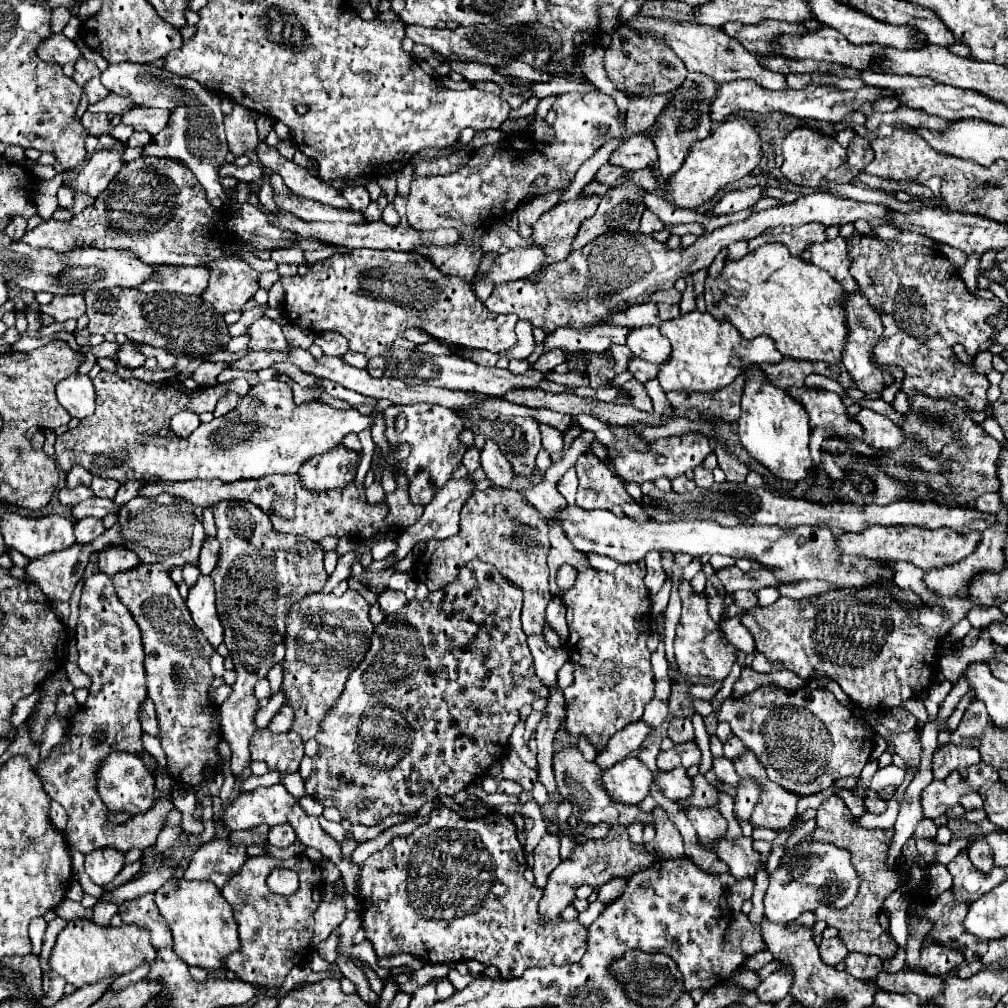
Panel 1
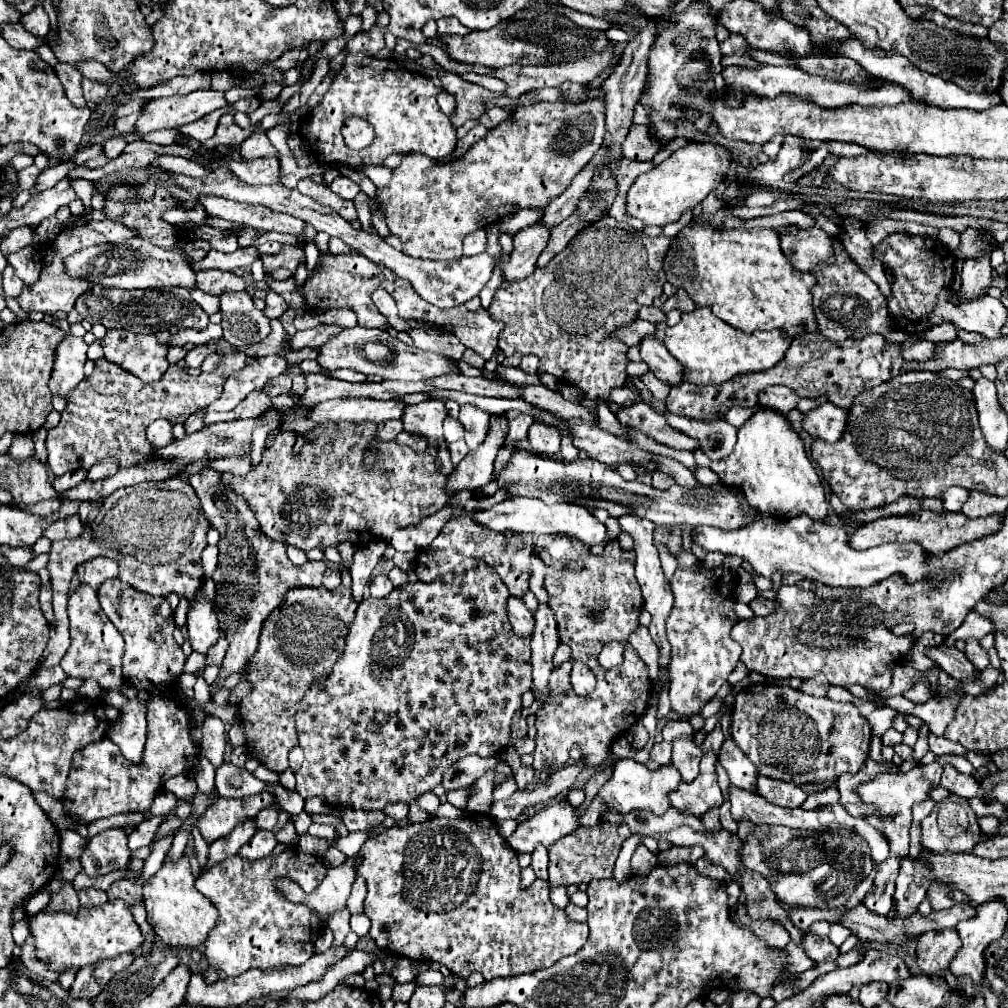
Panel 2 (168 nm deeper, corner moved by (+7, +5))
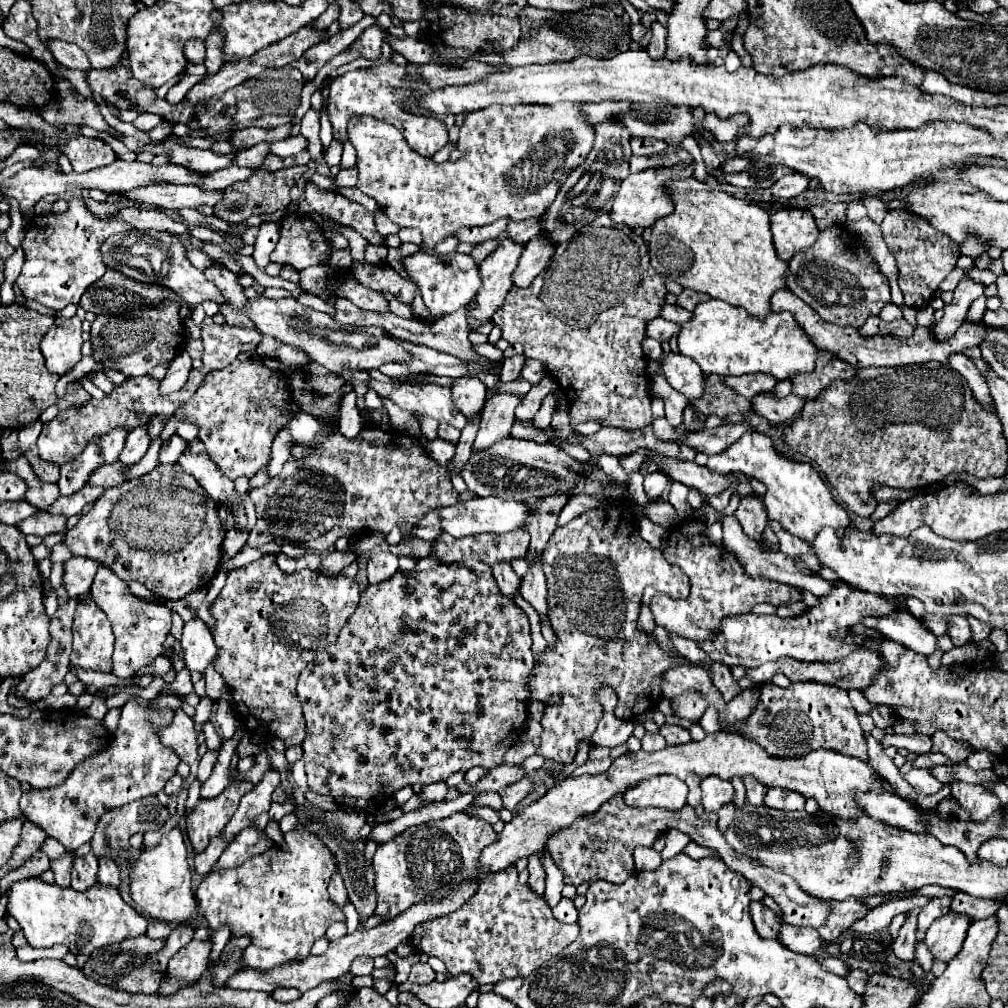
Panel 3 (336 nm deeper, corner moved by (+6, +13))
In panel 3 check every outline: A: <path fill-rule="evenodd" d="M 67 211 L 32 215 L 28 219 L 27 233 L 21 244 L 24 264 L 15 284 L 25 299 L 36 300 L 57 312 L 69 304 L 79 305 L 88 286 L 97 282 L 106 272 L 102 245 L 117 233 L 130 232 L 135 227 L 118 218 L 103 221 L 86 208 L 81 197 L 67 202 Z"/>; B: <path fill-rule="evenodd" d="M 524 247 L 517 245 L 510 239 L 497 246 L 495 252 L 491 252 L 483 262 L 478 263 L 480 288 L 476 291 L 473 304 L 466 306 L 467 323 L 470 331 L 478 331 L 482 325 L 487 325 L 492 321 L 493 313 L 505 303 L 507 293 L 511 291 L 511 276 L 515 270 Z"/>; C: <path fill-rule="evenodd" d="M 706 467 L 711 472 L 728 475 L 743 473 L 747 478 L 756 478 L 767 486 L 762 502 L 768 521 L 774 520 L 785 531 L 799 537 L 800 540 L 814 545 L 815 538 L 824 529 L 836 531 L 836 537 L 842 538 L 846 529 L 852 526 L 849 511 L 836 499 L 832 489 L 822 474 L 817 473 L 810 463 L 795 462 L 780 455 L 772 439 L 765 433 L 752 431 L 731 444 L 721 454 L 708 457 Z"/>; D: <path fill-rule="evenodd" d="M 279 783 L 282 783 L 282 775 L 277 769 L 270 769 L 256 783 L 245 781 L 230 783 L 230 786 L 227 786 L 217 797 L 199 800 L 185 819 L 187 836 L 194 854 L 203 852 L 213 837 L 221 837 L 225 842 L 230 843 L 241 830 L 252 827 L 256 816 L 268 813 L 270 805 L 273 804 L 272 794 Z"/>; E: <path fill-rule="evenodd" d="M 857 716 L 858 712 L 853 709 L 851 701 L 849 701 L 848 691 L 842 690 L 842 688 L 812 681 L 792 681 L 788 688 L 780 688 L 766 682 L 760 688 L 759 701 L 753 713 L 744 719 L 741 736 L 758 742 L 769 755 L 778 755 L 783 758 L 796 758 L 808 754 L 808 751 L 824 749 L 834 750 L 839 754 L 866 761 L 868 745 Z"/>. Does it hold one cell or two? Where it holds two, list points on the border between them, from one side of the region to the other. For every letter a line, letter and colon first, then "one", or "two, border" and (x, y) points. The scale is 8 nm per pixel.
A: one
B: one
C: one
D: two, border (254, 783), (240, 798), (236, 809), (224, 826), (220, 836)
E: one

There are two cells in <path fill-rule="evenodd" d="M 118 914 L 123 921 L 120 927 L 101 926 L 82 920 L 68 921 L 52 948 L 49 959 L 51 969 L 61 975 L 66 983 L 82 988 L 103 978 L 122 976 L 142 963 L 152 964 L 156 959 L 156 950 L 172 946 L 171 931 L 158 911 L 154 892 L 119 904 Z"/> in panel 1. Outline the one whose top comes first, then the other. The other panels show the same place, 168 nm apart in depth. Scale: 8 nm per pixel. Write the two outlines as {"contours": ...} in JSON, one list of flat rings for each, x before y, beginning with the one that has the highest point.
{"contours":[[[154,892,130,899,118,906,118,914,125,924,137,925,149,931,151,943,155,950,172,946,172,936,167,922,158,911]],[[71,920,57,937,49,966,61,975,66,983,82,988,100,982,103,978,122,976,142,963,152,964,154,959,156,950,151,943,149,931,145,928,125,923,120,927,111,927,90,921]]]}

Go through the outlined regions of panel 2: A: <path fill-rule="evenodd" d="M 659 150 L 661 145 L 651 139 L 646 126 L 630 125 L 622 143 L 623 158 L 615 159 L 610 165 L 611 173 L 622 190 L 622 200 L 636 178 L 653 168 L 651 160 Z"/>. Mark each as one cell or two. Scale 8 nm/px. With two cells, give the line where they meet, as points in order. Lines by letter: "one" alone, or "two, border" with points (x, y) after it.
A: two, border (623, 157), (638, 161), (650, 161)

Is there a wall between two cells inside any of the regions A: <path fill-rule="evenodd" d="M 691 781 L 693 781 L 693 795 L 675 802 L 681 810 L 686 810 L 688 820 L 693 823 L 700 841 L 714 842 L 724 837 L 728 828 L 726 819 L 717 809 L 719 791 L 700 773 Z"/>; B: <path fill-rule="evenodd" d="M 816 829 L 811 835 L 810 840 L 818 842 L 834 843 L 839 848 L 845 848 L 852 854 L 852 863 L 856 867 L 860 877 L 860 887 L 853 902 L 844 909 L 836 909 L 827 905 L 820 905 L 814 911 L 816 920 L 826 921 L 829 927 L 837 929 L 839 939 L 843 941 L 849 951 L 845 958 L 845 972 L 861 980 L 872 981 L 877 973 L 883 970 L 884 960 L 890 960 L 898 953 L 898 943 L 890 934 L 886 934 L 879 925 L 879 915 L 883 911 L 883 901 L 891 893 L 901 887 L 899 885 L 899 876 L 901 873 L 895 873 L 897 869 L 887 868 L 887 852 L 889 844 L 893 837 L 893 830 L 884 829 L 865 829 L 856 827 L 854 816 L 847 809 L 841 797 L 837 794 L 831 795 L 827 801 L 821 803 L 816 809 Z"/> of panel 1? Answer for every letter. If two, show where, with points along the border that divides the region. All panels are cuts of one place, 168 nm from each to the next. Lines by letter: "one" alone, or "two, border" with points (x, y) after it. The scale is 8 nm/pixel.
A: two, border (716, 808), (701, 808), (691, 805), (686, 810)
B: two, border (849, 952), (872, 953), (884, 959)

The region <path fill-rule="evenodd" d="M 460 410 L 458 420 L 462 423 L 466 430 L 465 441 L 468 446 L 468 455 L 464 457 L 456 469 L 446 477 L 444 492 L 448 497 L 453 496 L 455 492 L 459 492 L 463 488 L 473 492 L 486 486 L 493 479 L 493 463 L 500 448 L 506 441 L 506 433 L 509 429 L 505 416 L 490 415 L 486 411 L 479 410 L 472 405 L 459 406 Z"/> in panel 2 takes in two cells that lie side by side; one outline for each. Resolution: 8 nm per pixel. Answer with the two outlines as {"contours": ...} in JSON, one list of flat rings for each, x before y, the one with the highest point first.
{"contours":[[[472,405,459,406,458,420,466,430,465,441,469,451,478,449,490,430,491,415]],[[492,415,490,422,490,430,485,441,478,449,468,451,468,455,455,466,452,474,446,477,443,489,448,497,463,488,475,492,493,479,493,463,506,441,509,426,505,416]]]}

